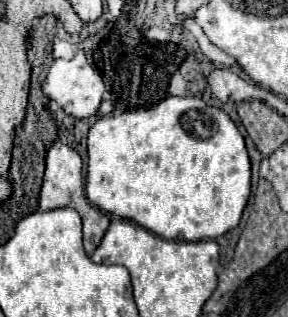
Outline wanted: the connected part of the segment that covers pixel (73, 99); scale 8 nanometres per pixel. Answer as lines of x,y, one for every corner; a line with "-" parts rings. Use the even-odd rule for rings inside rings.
79,50
71,60
55,60
53,66
49,68
47,80
43,84
45,96
55,100
67,114
75,118
91,118
97,114
101,96
103,96
103,78
99,72
95,72
89,62
85,60
83,50

